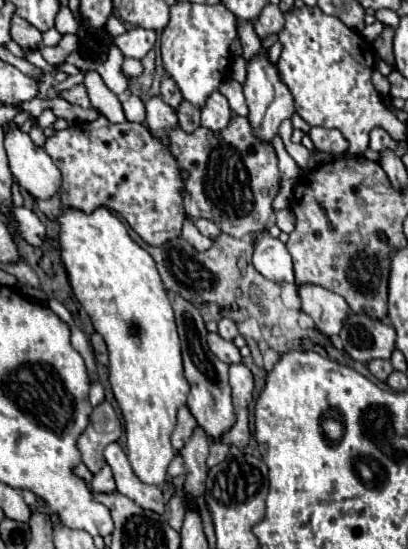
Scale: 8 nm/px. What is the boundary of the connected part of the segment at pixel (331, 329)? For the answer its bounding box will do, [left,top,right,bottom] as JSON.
[299,285,349,337]

